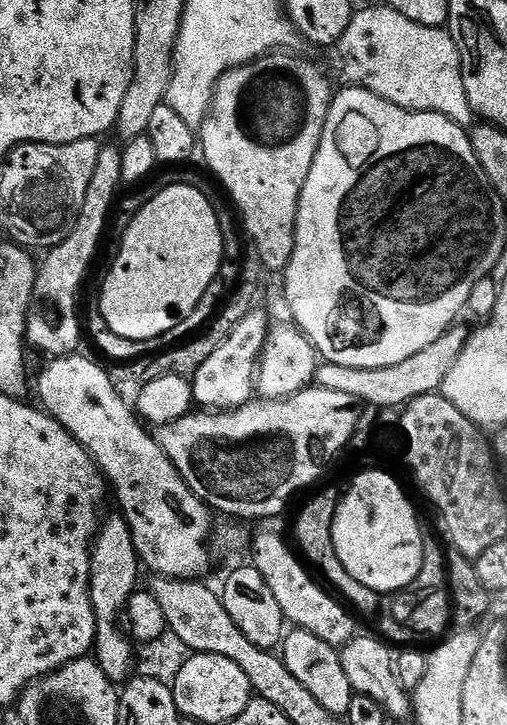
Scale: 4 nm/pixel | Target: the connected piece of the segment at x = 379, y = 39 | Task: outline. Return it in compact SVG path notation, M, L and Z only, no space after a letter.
M387 6L359 9L346 26L338 51L344 63L345 85L370 90L412 112L437 112L465 130L473 127L474 117L462 82L460 51L444 28L418 26L418 22L402 18L398 10Z

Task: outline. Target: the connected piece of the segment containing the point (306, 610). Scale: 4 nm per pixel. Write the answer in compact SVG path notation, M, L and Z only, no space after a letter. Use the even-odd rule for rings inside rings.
M260 532L252 544L251 560L258 574L262 574L266 586L270 586L278 606L282 606L285 621L289 625L304 628L310 634L322 638L322 642L327 644L337 646L347 644L358 632L355 622L352 621L353 613L331 591L323 592L312 581L311 574L307 572L309 569L302 563L301 557L293 551L290 544L289 548L287 542L278 533Z

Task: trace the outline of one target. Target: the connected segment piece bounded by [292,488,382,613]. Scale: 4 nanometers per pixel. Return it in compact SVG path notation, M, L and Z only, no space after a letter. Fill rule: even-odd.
M328 488L325 492L318 493L317 496L297 514L296 525L292 528L293 534L296 535L297 545L295 544L295 547L298 549L299 555L303 557L309 565L317 564L317 566L320 567L321 574L333 584L331 587L335 589L357 613L359 613L358 611L372 612L379 606L380 600L382 600L381 593L370 590L370 586L362 586L362 582L358 582L358 578L354 578L350 574L350 570L346 570L346 566L342 566L342 562L334 550L332 523L336 517L336 505L339 504L340 497L341 493L339 491L335 492L334 489Z

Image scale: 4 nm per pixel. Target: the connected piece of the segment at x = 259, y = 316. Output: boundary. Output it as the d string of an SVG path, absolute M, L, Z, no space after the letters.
M253 307L242 322L230 330L226 339L220 341L218 350L198 366L198 370L190 377L192 382L192 399L201 409L214 412L226 412L229 408L240 408L254 396L256 365L260 359L260 347L268 336L270 321L265 309Z

